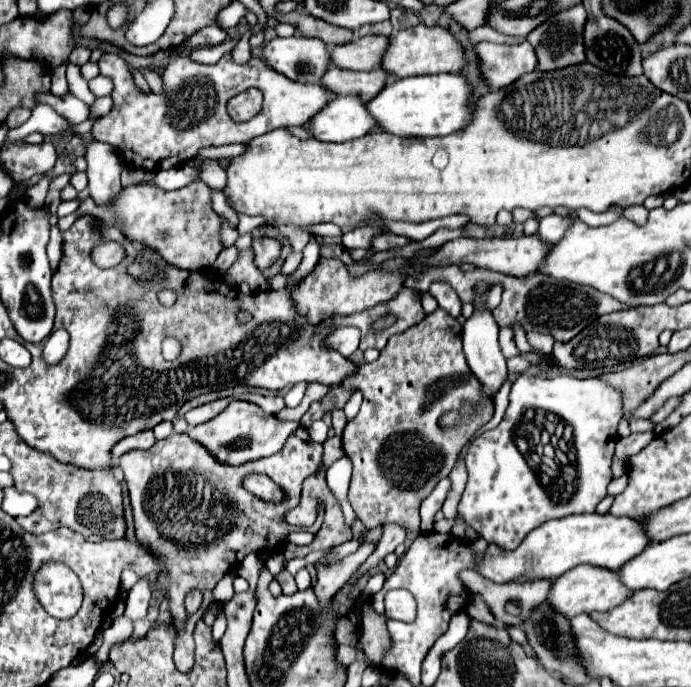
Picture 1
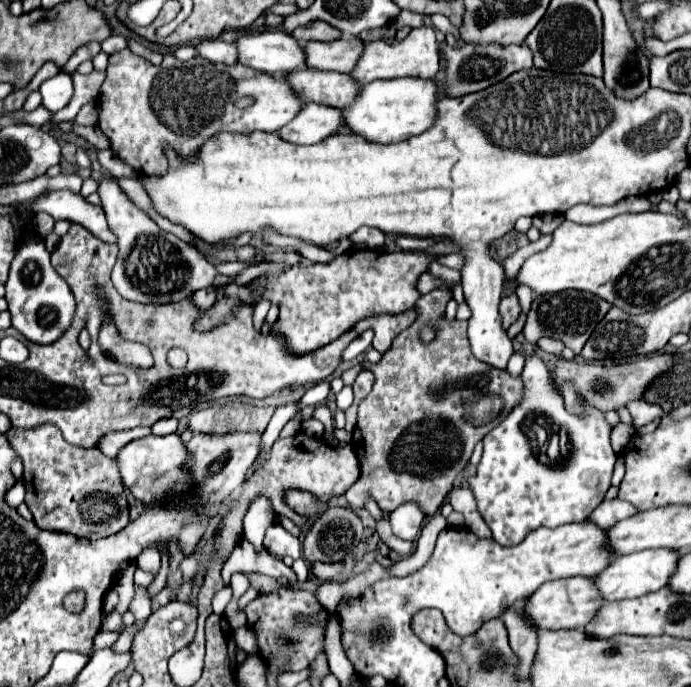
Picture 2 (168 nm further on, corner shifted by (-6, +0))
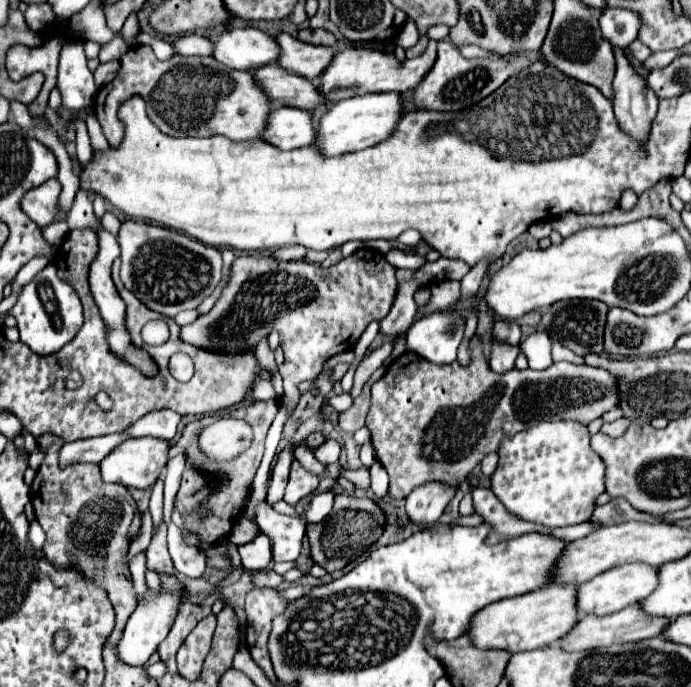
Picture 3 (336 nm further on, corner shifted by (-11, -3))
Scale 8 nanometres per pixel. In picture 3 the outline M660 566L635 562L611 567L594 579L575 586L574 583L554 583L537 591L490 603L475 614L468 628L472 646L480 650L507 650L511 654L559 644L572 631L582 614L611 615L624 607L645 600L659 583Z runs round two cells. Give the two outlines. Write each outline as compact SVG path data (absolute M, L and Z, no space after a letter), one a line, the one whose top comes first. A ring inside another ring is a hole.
M635 562L611 567L603 573L596 575L594 579L579 585L576 592L576 606L579 606L581 614L611 615L624 607L634 605L640 600L645 600L651 592L655 591L659 583L660 566L648 566L647 563Z
M554 583L547 587L540 587L537 591L525 593L516 597L505 598L496 603L490 603L482 611L475 614L468 628L468 636L472 639L472 646L480 650L507 650L511 654L521 651L529 651L559 644L559 640L572 631L582 614L579 606L576 606L576 592L579 586L574 583Z

